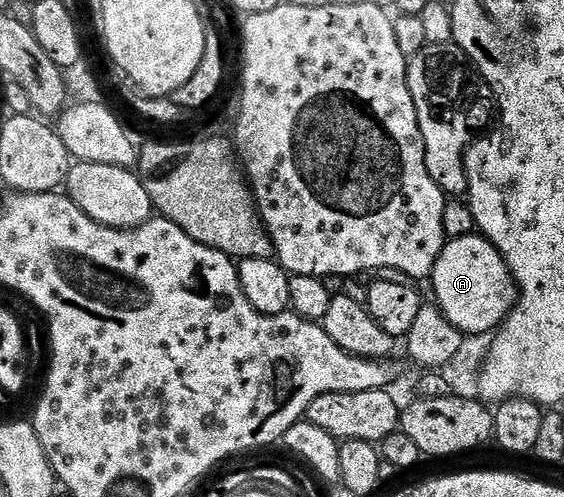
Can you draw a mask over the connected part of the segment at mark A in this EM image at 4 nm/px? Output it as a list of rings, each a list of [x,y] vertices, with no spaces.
[[[483,234],[448,240],[432,271],[431,284],[436,291],[435,303],[444,311],[446,318],[450,318],[450,322],[454,322],[454,326],[458,326],[458,330],[469,337],[480,336],[483,332],[495,333],[496,329],[508,319],[518,295],[516,280],[504,260],[504,255]]]

